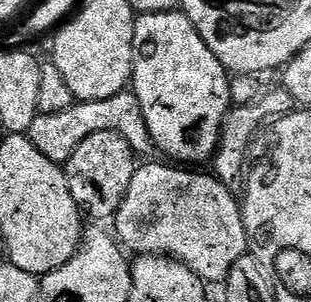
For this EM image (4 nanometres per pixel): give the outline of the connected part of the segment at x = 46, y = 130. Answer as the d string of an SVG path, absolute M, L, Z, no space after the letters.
M124 92L113 96L109 100L97 100L96 102L76 101L74 106L65 108L65 112L53 112L52 114L38 114L29 124L27 139L49 160L60 164L66 164L73 156L77 144L93 132L117 132L129 140L129 144L135 149L136 155L152 153L153 147L149 128L145 124L145 116L141 112L141 104L134 92Z

